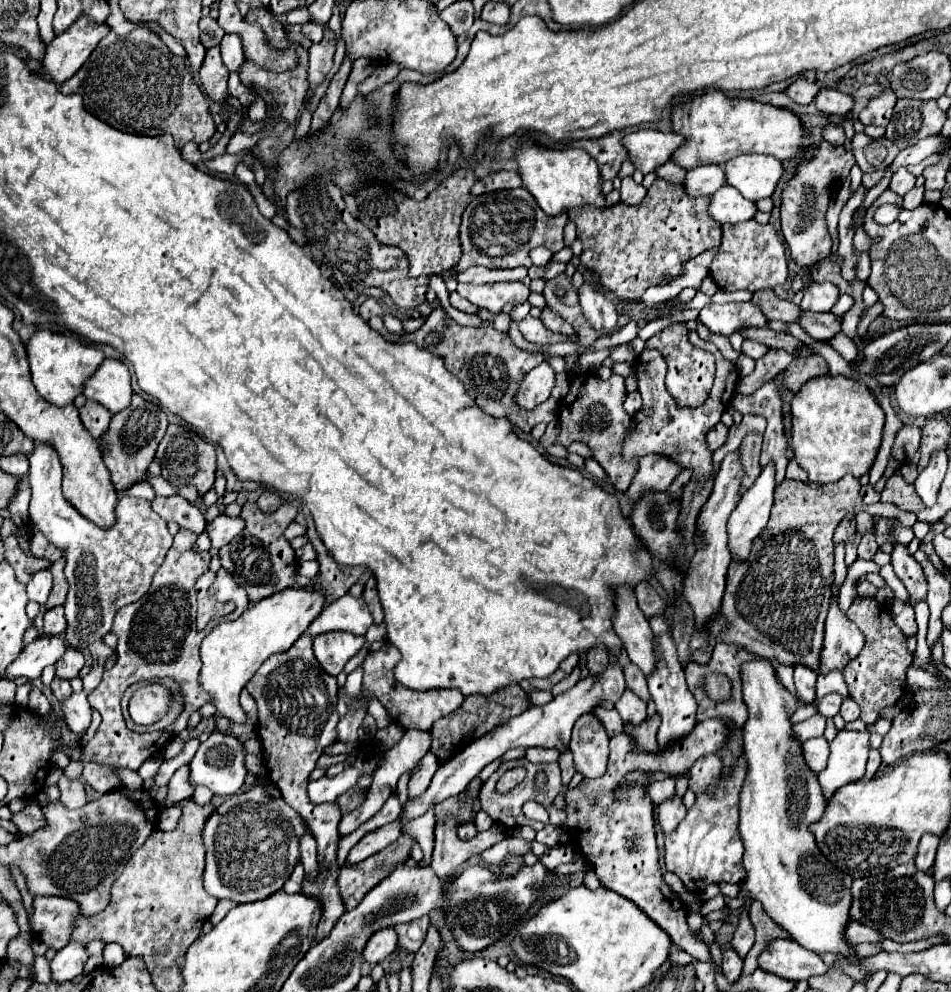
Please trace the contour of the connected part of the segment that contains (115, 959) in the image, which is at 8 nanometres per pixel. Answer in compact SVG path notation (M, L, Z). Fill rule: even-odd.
M108 943L108 945L104 947L104 965L106 965L106 967L116 967L116 965L120 965L124 959L126 959L126 955L124 955L122 945L118 945L118 943Z

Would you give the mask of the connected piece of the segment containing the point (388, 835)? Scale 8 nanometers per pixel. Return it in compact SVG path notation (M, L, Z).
M614 663L614 665L610 665L602 675L596 675L596 677L588 675L584 681L578 681L570 691L554 697L550 703L546 703L546 705L542 705L542 707L530 707L530 709L524 711L522 715L518 715L518 717L510 719L508 723L500 725L496 731L490 731L488 735L472 741L472 743L470 743L468 747L464 747L458 755L454 755L448 763L444 763L444 765L438 767L438 771L436 771L430 787L428 787L420 797L408 799L408 803L402 807L402 813L400 813L400 817L398 817L396 821L392 821L392 823L388 823L388 825L372 831L372 833L366 833L366 835L352 847L352 851L348 853L346 863L350 863L350 865L360 863L362 859L366 859L366 857L382 851L382 849L388 847L390 843L394 843L394 839L398 839L398 835L400 835L400 831L402 831L402 825L404 825L406 821L412 821L412 819L416 819L416 817L422 817L432 805L438 805L438 803L442 803L444 799L448 799L448 797L452 797L452 795L460 795L460 793L466 789L466 785L468 785L474 777L478 777L478 773L480 773L486 765L490 765L492 761L500 759L506 751L516 749L516 747L526 747L526 749L528 749L528 747L546 747L546 749L558 749L558 751L562 751L562 753L568 751L568 749L570 749L570 731L572 731L574 721L576 721L580 715L590 713L590 711L592 711L600 701L604 701L604 699L616 703L616 701L622 697L624 689L626 689L626 685L624 685L622 667Z

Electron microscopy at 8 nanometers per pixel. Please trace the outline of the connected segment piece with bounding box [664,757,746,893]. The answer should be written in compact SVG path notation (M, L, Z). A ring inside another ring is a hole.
M740 757L732 779L728 783L718 781L716 795L696 795L696 803L688 809L684 821L676 827L674 833L666 837L666 869L676 873L688 891L700 893L712 883L742 883L746 875L742 867L742 841L738 833L738 793L742 789L742 781L746 775L746 761Z

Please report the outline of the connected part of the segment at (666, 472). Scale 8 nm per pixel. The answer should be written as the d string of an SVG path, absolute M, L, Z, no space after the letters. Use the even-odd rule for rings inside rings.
M644 455L632 485L628 487L630 501L640 499L646 491L666 491L680 473L682 467L678 467L676 461L666 459L664 455Z

